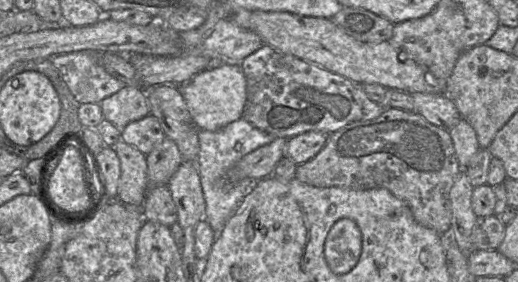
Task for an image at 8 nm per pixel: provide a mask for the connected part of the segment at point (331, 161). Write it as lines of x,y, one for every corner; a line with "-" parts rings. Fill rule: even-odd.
385,108
378,118
354,121
330,133
326,144
315,157
297,165
295,178
315,187
385,188
410,208
417,223
444,236
450,234
452,220
449,193
461,170
449,131
431,124
418,113

